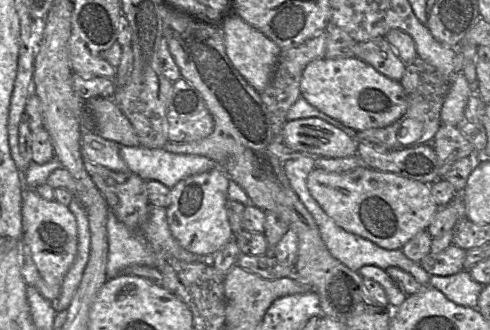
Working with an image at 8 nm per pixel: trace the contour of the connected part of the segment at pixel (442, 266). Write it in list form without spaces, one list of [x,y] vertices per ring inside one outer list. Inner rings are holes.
[[[451,244],[439,253],[429,253],[420,264],[427,273],[434,276],[451,276],[464,270],[466,251]]]

